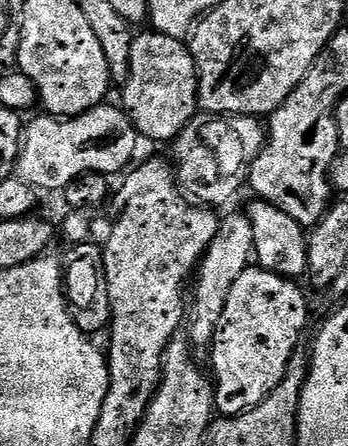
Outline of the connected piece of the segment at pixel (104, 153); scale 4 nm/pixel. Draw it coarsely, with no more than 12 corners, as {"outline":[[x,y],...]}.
{"outline":[[122,107],[28,123],[17,175],[44,193],[126,173],[141,137]]}

